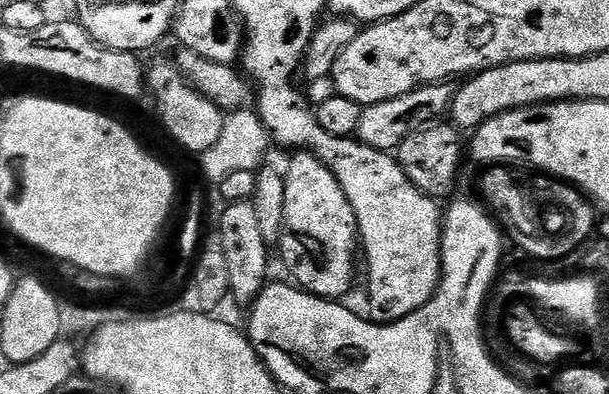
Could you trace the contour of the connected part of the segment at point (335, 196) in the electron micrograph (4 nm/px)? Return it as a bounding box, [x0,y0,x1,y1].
[280,150,360,300]

